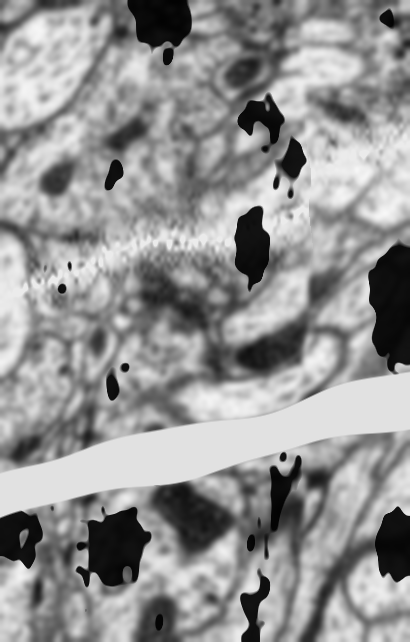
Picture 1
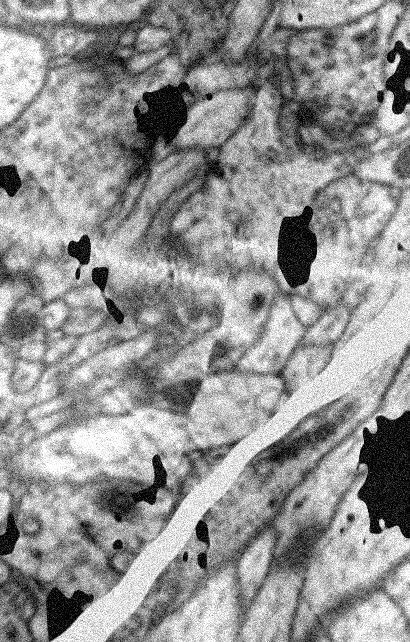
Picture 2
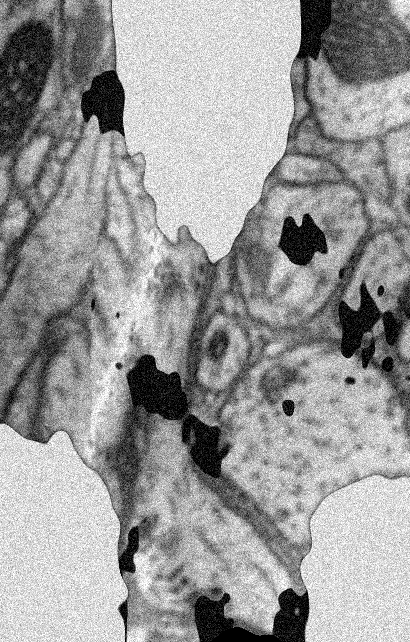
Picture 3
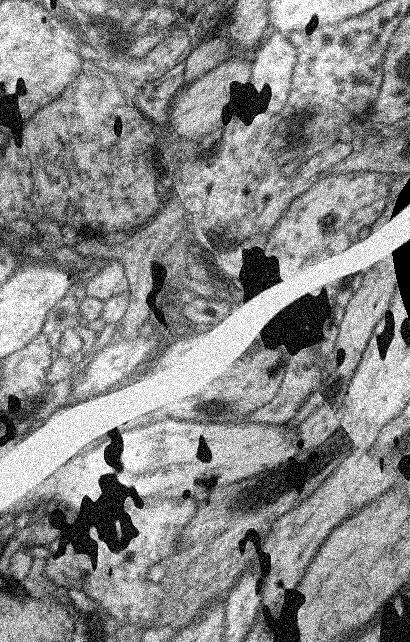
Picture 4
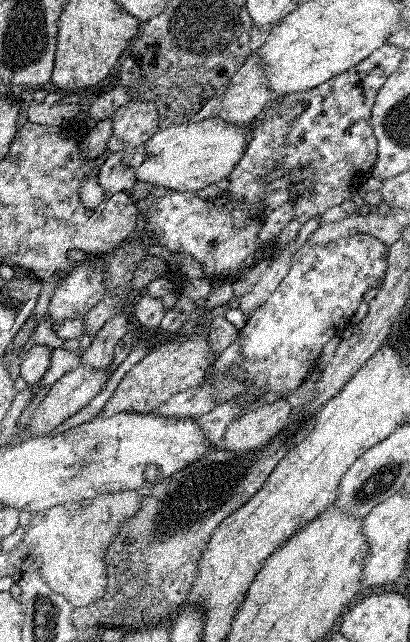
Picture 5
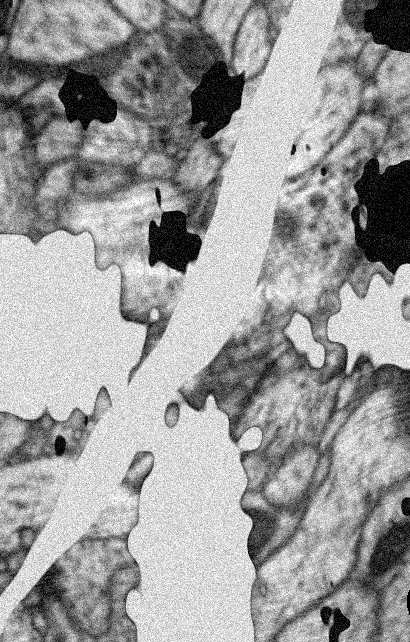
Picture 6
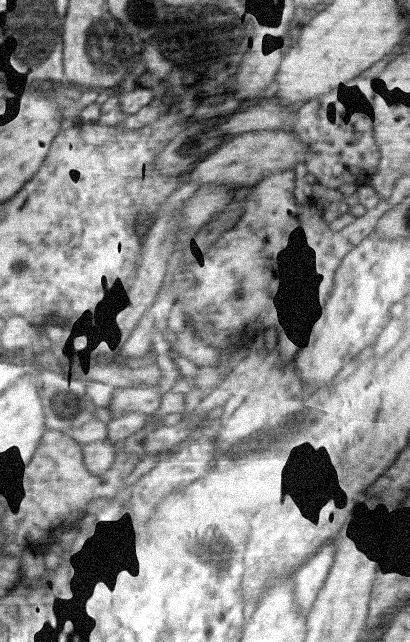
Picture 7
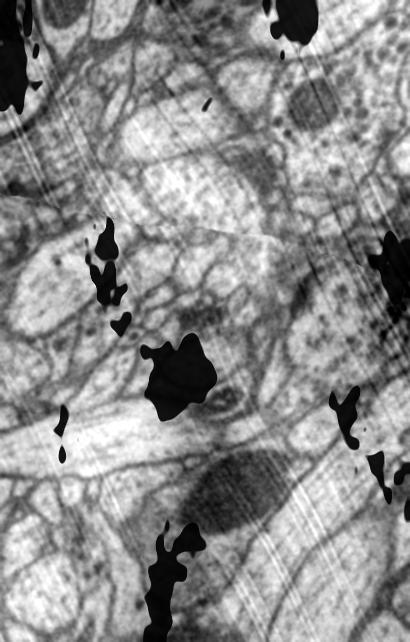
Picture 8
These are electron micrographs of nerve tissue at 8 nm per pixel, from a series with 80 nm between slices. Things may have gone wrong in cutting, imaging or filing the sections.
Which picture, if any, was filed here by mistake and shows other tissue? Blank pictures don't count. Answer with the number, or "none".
3

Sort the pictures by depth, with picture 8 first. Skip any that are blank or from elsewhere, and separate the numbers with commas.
8, 6, 5, 4, 2, 7, 1

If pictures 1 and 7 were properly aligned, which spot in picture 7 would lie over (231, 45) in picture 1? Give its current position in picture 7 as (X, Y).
(175, 124)

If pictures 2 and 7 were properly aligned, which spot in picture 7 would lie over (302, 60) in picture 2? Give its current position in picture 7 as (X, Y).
(304, 134)

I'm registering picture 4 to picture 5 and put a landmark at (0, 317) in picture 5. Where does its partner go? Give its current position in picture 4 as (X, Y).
(62, 271)

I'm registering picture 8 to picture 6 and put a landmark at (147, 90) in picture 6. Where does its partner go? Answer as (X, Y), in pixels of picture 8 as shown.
(172, 6)

